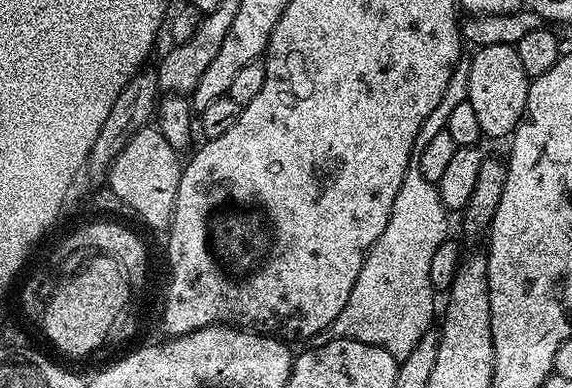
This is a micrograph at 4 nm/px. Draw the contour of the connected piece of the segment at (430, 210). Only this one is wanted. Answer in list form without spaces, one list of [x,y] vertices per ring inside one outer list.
[[[411,158],[404,184],[400,184],[400,192],[396,192],[396,201],[392,203],[392,216],[388,216],[388,228],[380,232],[380,240],[368,253],[360,268],[360,276],[356,276],[356,284],[352,284],[352,296],[348,296],[348,304],[344,304],[344,312],[334,322],[333,333],[340,338],[360,340],[364,344],[372,344],[392,352],[392,356],[401,359],[416,348],[420,336],[431,329],[434,318],[434,297],[436,291],[430,284],[428,264],[432,264],[432,255],[441,242],[447,241],[450,230],[450,218],[446,205],[438,195],[437,185],[428,180],[420,172],[420,160]]]

